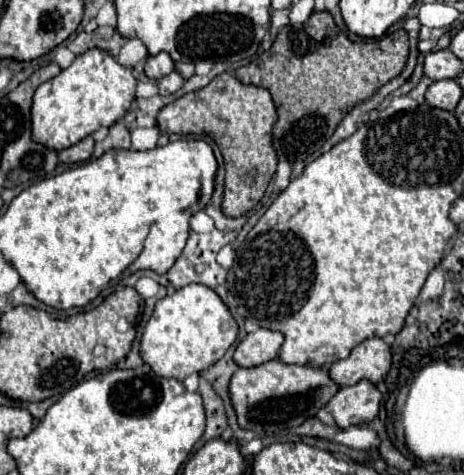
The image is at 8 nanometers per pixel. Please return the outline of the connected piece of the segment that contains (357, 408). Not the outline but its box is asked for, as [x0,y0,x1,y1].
[325,380,381,428]

